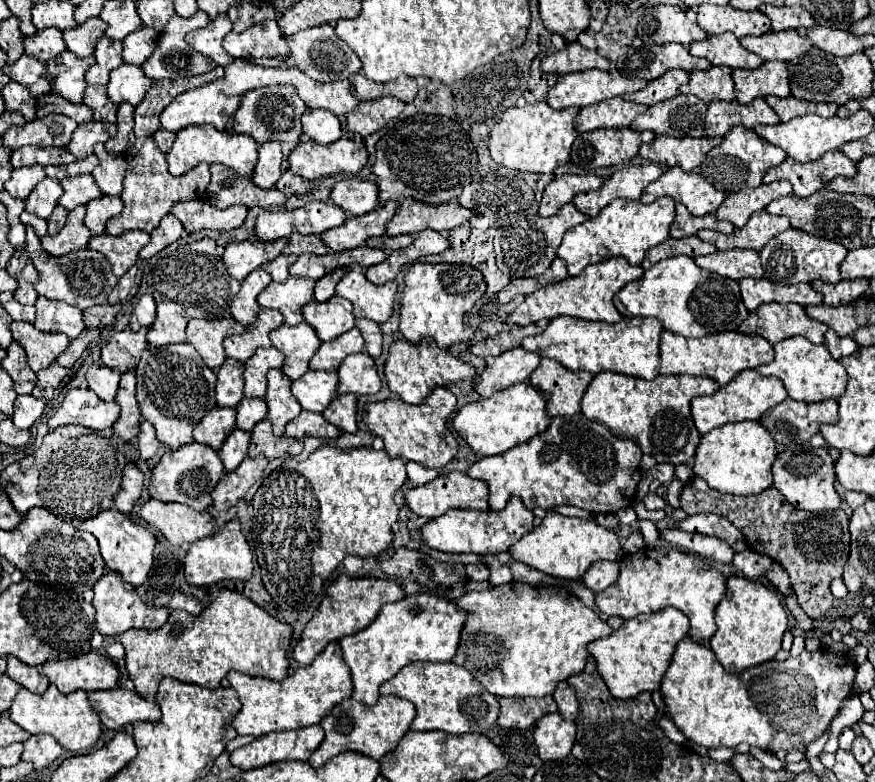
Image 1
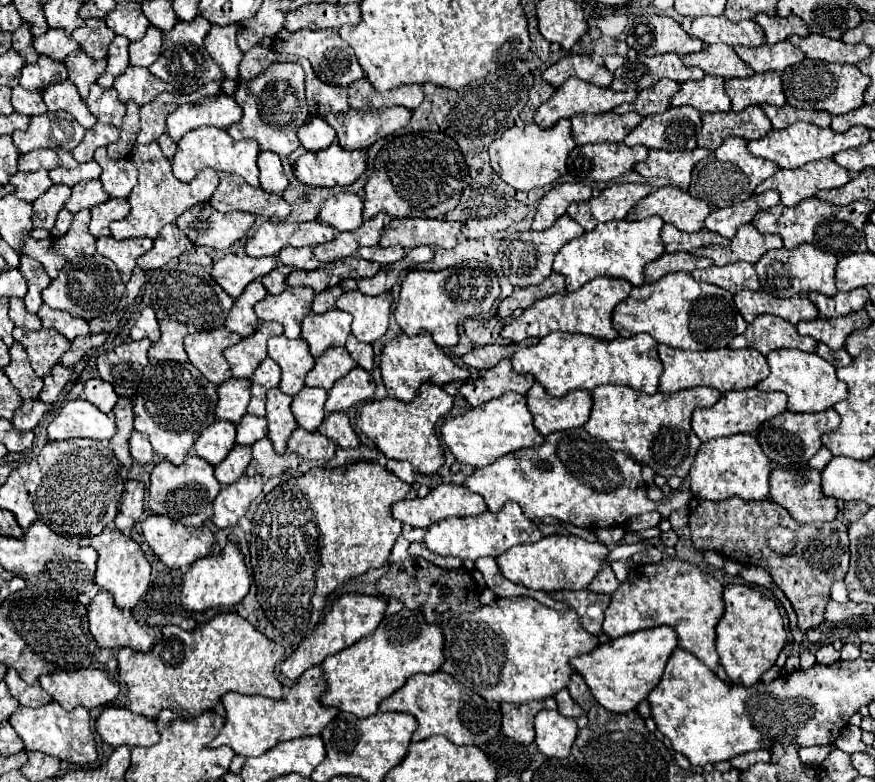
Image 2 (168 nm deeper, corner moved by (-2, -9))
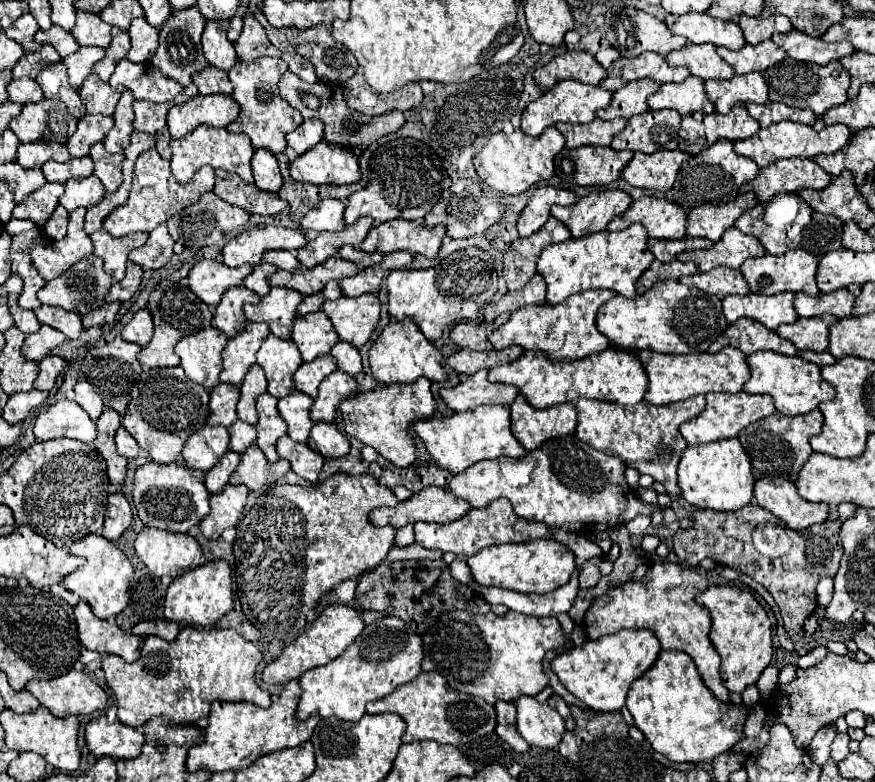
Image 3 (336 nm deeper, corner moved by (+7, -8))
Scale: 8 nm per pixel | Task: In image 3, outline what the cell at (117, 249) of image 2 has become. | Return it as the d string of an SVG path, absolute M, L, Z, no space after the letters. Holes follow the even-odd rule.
M100 229L90 235L94 243L94 255L104 259L104 269L114 277L114 281L120 281L126 273L128 253L132 249L138 249L146 243L148 233L130 233L124 237L112 237L106 229Z

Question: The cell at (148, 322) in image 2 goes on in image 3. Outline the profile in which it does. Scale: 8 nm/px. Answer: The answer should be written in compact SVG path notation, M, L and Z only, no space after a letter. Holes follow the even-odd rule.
M142 309L142 311L136 311L134 317L132 317L132 321L124 325L122 339L130 341L130 343L138 343L140 347L144 347L144 345L150 343L152 333L154 333L152 315L150 315L148 309Z

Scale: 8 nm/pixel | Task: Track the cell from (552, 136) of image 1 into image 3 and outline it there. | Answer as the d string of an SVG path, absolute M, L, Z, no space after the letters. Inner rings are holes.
M548 127L538 137L528 137L522 131L510 135L496 133L492 135L480 153L474 157L474 169L478 177L492 189L506 195L520 195L540 181L548 181L554 175L554 157L564 147L564 135L556 127Z

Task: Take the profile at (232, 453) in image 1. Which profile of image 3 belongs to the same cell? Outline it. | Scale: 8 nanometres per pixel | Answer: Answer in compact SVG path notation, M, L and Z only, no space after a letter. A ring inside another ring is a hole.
M228 451L220 461L218 465L214 465L210 471L206 471L206 477L204 477L204 485L208 487L208 491L214 495L214 493L220 493L226 485L228 485L228 479L232 475L232 471L238 467L240 463L240 455L234 453L234 451Z

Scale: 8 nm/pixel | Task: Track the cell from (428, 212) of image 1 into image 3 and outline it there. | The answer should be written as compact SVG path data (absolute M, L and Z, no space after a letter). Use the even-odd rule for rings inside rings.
M394 219L378 223L370 229L368 237L362 241L360 249L366 253L382 251L410 251L422 253L428 259L434 259L438 255L442 237L446 235L444 225L436 225L434 229L426 229L418 221L406 221L406 219Z

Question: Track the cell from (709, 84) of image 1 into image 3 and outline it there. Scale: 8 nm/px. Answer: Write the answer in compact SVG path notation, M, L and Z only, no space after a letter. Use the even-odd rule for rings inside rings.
M694 75L686 77L680 83L664 83L660 89L650 95L648 109L660 111L660 109L674 109L680 115L686 113L714 113L712 101L706 97L704 81L696 79Z

